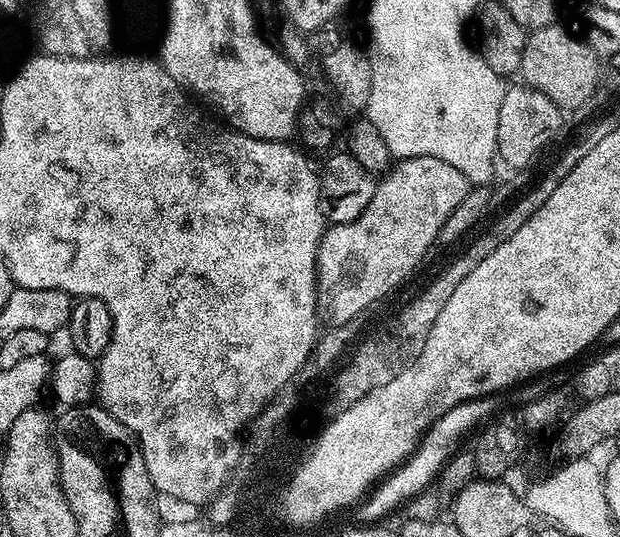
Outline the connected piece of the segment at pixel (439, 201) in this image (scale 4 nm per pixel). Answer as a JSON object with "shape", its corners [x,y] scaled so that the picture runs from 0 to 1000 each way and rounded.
{"shape":[[[655,292],[640,298],[606,337],[606,354],[597,371],[597,378],[590,385],[590,393],[584,393],[584,400],[577,408],[571,408],[565,415],[552,415],[550,419],[529,419],[524,425],[516,458],[510,469],[510,587],[518,600],[524,598],[524,607],[540,609],[544,605],[558,605],[573,600],[574,588],[585,575],[598,572],[605,561],[613,561],[624,549],[631,538],[639,538],[665,507],[671,501],[671,492],[682,482],[690,471],[690,462],[697,454],[705,454],[713,423],[719,415],[719,408],[726,408],[726,400],[732,393],[732,385],[739,385],[739,378],[745,378],[745,371],[752,371],[752,363],[758,356],[758,339],[745,326],[745,318],[739,318],[739,311],[726,311],[726,304],[713,304],[713,296],[700,296],[698,292]]]}

